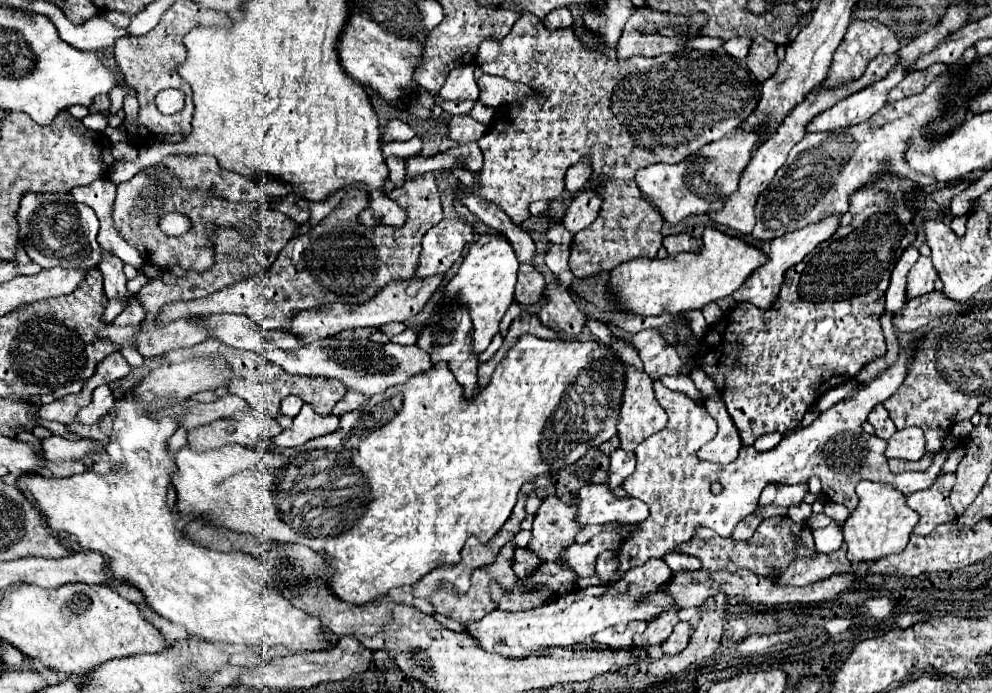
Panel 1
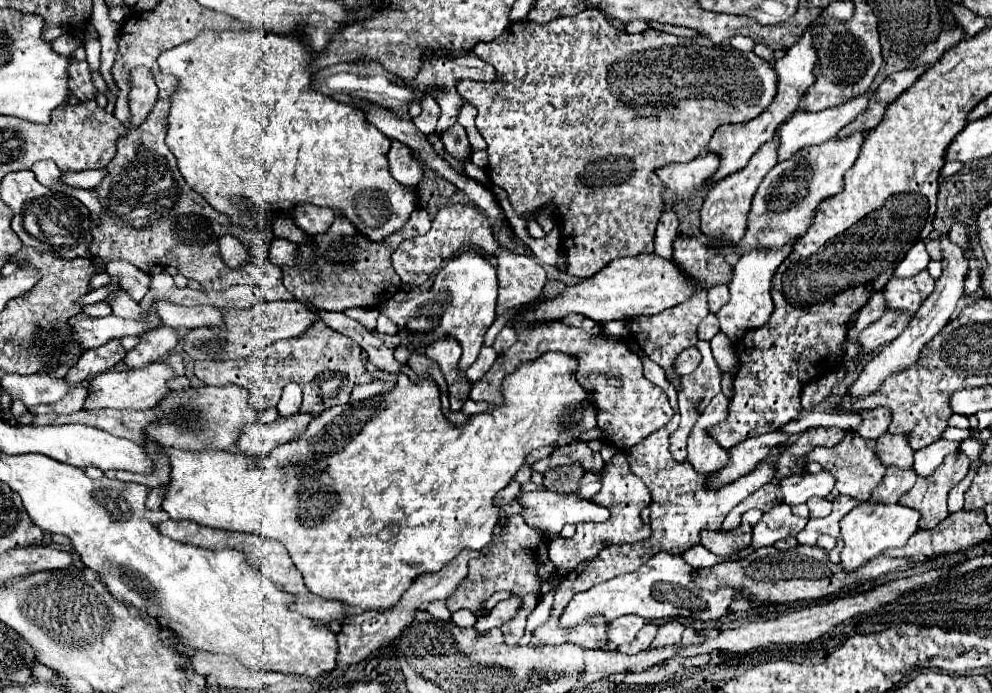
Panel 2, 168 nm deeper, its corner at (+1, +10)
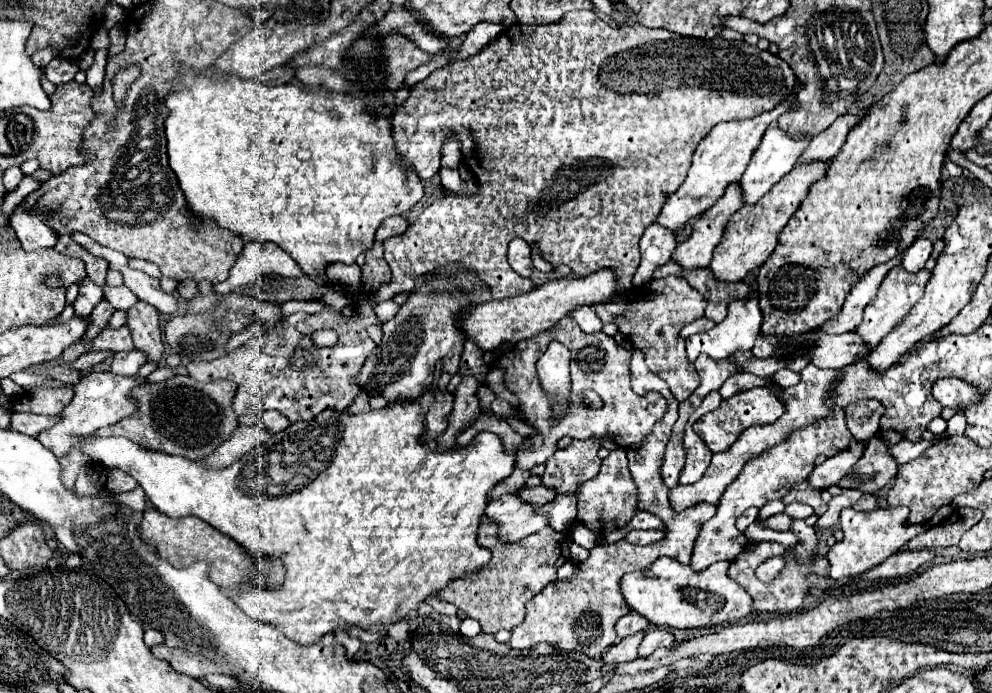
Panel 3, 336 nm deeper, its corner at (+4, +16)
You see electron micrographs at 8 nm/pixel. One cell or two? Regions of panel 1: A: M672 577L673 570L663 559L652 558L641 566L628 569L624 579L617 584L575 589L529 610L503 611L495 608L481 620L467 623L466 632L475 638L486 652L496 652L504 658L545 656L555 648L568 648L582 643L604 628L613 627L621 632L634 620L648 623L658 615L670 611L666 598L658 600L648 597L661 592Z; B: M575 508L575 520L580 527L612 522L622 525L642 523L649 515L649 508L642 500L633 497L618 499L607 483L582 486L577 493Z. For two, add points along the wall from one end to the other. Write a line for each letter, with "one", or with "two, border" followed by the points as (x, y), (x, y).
A: one
B: one

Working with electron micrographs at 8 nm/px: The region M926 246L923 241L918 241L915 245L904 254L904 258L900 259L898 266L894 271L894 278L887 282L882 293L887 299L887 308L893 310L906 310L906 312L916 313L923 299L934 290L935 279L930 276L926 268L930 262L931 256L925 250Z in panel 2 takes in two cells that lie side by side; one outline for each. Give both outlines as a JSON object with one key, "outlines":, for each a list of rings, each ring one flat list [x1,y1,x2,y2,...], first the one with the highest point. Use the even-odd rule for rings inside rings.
{"outlines":[[[923,241,916,242,907,251,907,254,904,254,904,258,900,259,894,271,894,278,904,279,918,274,919,271,926,270,931,256,929,256,925,248,926,246]],[[927,270,904,279,890,280,882,291,887,299,887,308,916,313,923,299,934,290,934,283,935,279]]]}

